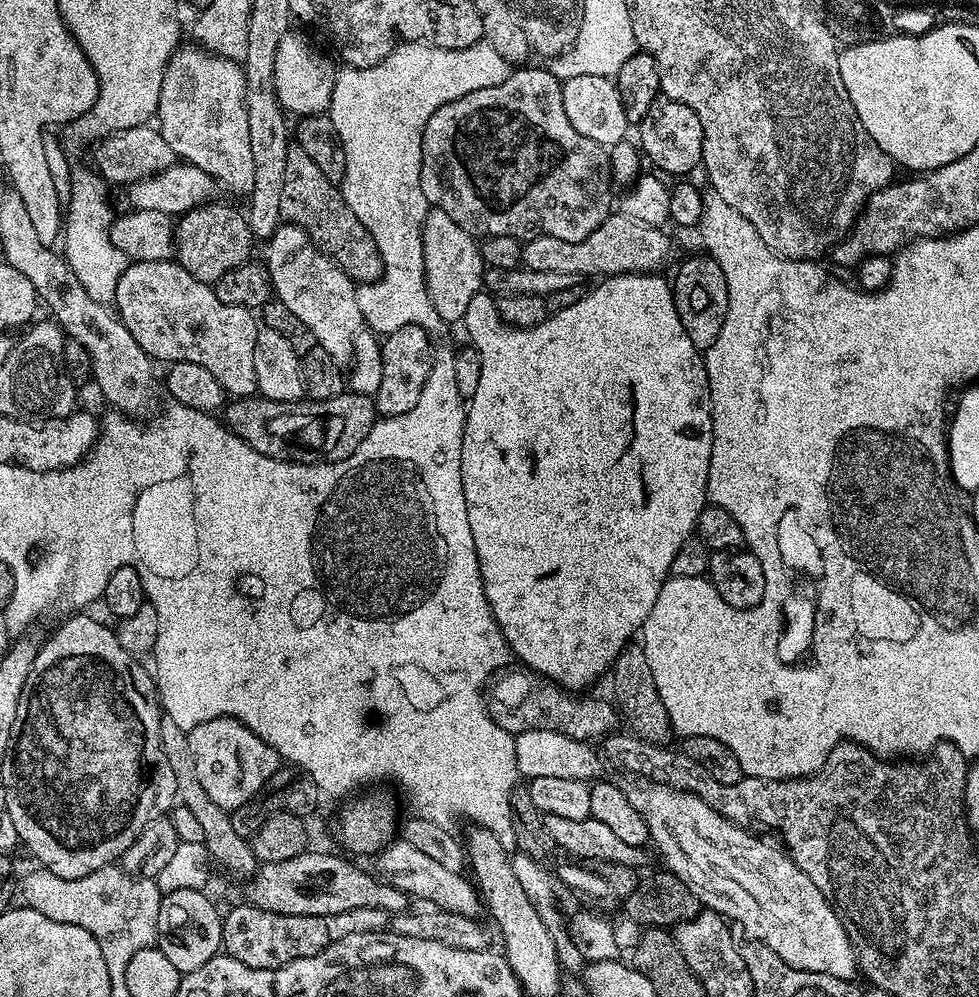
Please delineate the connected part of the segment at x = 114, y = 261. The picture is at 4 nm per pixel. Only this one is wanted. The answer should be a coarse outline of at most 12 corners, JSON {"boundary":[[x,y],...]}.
{"boundary":[[72,173],[62,255],[86,294],[115,301],[130,261],[114,247],[109,185]]}

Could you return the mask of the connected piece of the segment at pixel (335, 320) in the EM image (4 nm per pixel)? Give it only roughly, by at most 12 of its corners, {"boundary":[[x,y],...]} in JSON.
{"boundary":[[296,224],[266,241],[273,293],[351,365],[357,285]]}

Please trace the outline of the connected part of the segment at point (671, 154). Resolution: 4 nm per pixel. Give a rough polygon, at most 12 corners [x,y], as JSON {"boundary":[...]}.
{"boundary":[[657,96],[638,125],[638,148],[684,178],[701,167],[702,122]]}

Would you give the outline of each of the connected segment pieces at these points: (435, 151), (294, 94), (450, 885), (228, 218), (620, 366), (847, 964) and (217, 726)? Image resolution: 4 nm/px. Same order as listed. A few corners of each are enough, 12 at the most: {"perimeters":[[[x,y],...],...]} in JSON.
{"perimeters":[[[520,66],[446,102],[420,185],[473,237],[582,242],[605,145]],[[302,33],[278,42],[274,86],[296,118],[331,105],[337,69]],[[402,838],[375,853],[383,883],[475,917],[478,889]],[[203,204],[175,221],[175,259],[213,286],[254,256],[247,215]],[[660,274],[484,373],[462,490],[525,669],[583,693],[709,503],[712,403]],[[665,784],[626,791],[663,867],[791,968],[855,981],[779,843]],[[229,716],[188,741],[202,790],[230,814],[282,767]]]}

